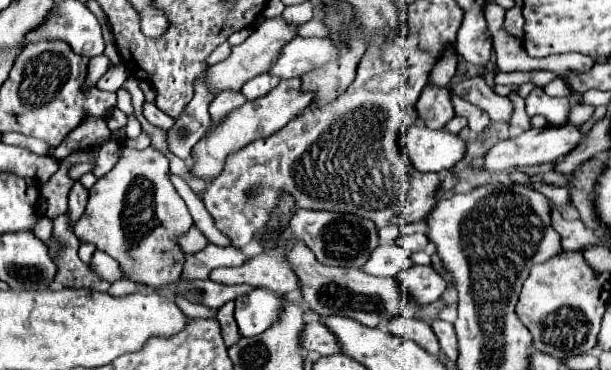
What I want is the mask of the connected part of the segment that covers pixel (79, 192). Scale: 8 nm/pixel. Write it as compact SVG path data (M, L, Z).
M75 182L69 192L69 210L67 210L71 216L71 224L75 224L79 220L79 216L83 214L85 204L87 204L87 196L89 196L89 190L83 188L81 182Z

